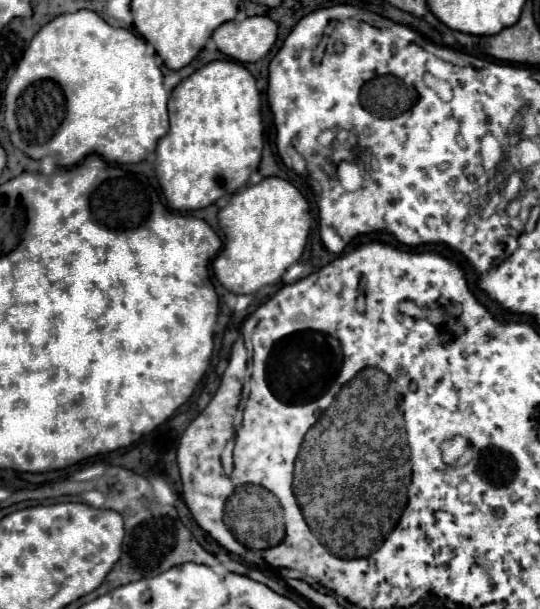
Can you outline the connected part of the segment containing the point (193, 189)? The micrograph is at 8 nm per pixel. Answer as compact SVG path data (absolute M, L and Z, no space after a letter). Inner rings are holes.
M215 60L177 84L169 98L169 120L171 128L157 144L155 174L172 211L191 212L205 208L221 196L237 192L241 186L247 184L251 172L257 170L263 150L261 96L257 92L255 78L243 64L235 60Z

